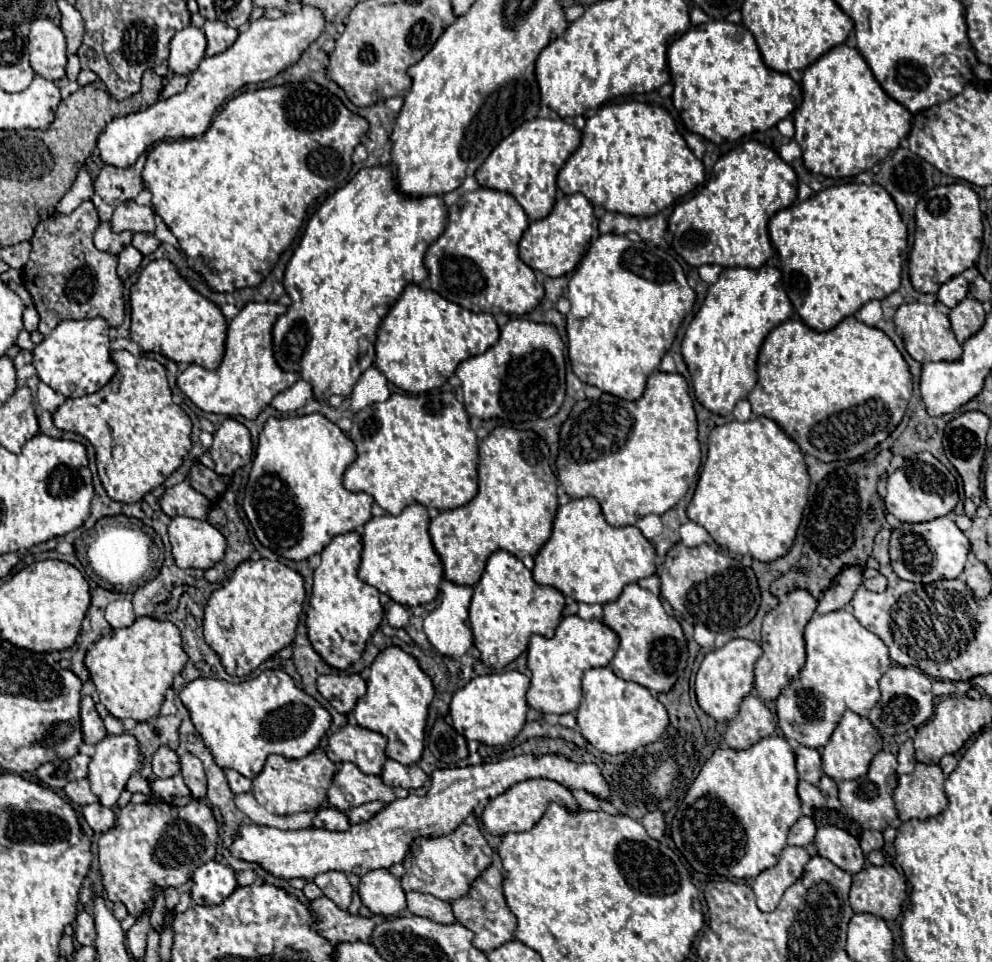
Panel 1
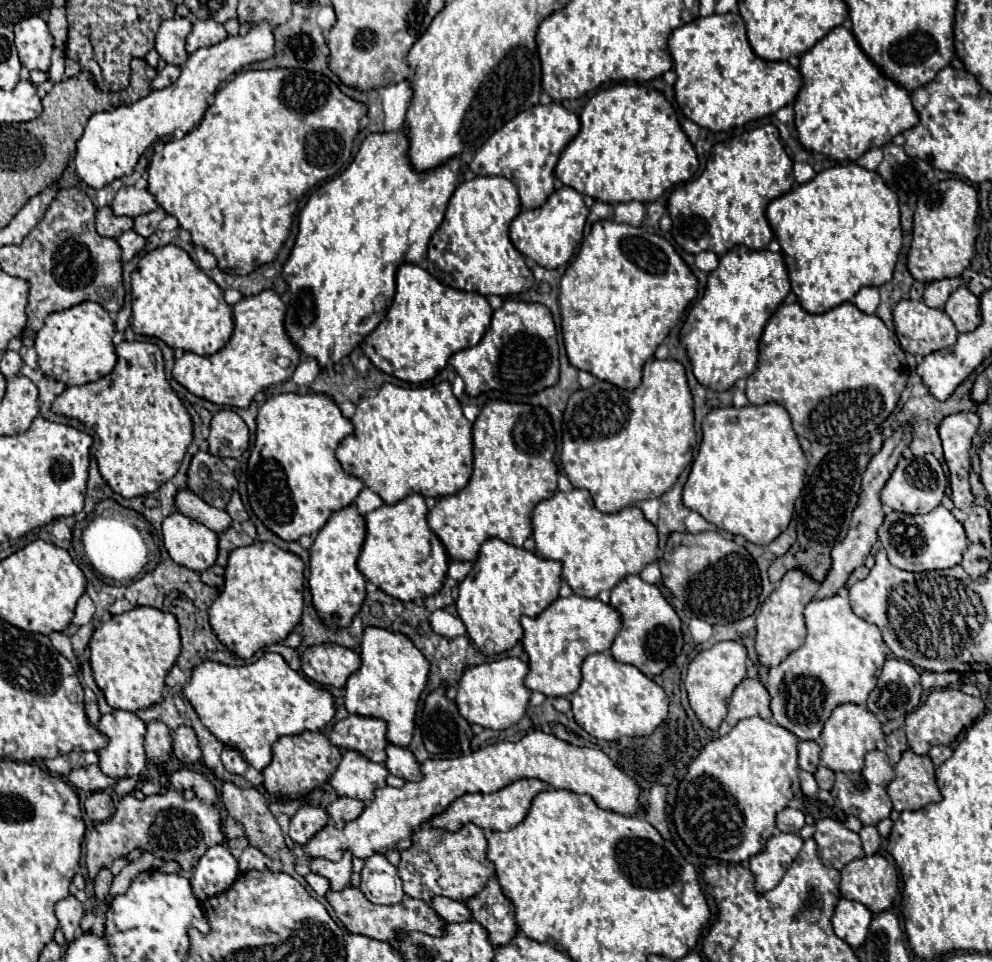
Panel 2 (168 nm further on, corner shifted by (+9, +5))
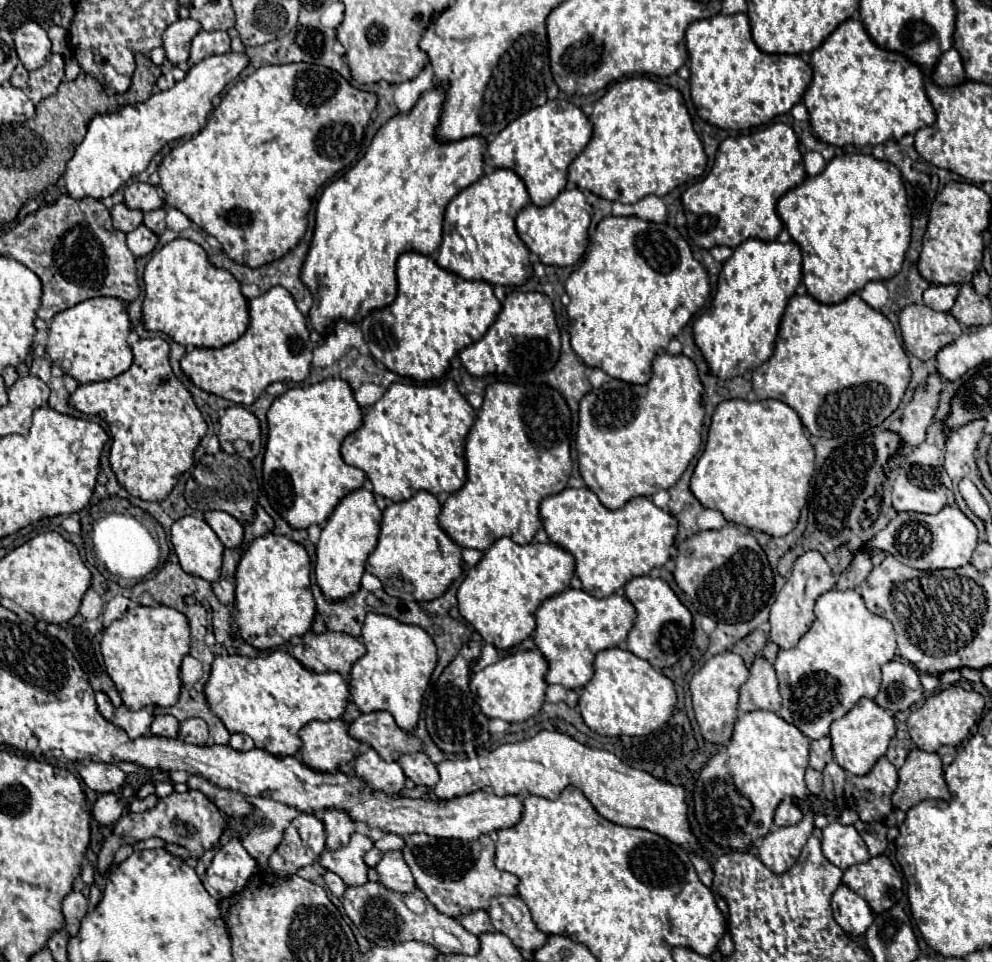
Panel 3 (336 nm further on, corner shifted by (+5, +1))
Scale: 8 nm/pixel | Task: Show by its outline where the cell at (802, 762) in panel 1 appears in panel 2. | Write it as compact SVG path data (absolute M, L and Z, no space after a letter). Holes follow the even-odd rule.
M800 741L800 745L798 745L800 769L814 773L818 763L820 763L820 745L816 741Z

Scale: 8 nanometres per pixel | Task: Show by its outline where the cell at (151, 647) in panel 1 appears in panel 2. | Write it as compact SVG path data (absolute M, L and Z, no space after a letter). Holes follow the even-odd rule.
M134 607L122 615L112 615L90 639L90 665L98 687L114 709L146 709L164 693L166 675L180 655L178 621L172 613L154 607Z

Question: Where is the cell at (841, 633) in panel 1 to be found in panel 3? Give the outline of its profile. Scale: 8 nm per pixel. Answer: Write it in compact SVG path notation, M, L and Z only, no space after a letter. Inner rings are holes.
M856 589L848 591L826 591L816 599L814 605L814 623L810 631L800 639L800 643L792 651L778 653L778 667L774 665L780 681L780 695L782 695L782 709L780 717L794 727L798 727L810 739L822 739L828 735L828 729L834 719L846 715L858 699L874 699L880 683L882 683L882 665L892 661L896 655L896 637L892 625L880 617L870 613L864 607L864 601Z

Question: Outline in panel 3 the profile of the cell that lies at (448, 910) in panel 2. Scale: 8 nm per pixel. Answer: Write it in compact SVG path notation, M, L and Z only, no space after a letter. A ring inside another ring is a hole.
M472 911L472 913L466 913L466 915L458 915L454 919L466 931L470 931L472 935L482 935L482 933L492 931L492 925L490 925L490 919L488 919L488 913L486 911Z

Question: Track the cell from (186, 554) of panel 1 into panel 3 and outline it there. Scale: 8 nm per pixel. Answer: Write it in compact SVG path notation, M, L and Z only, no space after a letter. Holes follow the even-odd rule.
M194 515L182 517L172 525L172 545L186 573L216 581L220 577L224 545L210 525Z

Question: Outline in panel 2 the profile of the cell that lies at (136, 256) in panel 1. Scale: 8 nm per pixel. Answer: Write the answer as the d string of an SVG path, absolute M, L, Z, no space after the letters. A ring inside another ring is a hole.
M130 229L130 231L126 231L124 235L118 237L118 243L122 247L122 259L130 261L134 255L138 255L144 249L146 239L142 235L138 235L134 229Z

